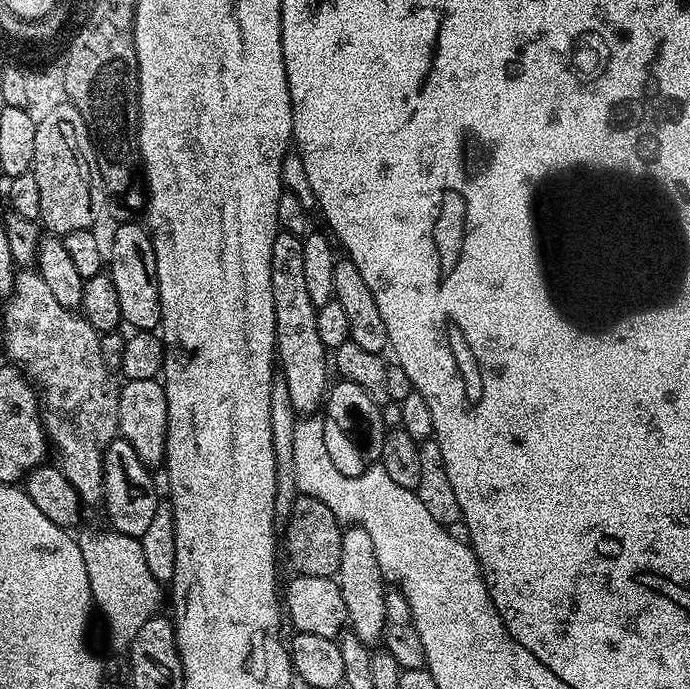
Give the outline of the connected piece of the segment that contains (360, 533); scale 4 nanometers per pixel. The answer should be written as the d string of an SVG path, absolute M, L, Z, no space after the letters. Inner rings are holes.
M348 526L342 531L342 562L334 577L342 590L342 599L346 602L348 615L347 627L351 635L357 636L362 643L375 645L383 637L386 622L386 581L378 566L378 558L374 558L374 545L370 542L370 534L359 526Z

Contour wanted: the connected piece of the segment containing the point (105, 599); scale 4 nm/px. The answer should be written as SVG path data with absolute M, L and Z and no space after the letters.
M105 530L97 536L81 535L78 543L82 550L82 562L86 562L92 599L98 612L100 608L105 622L108 623L112 644L116 648L131 649L132 640L138 630L142 630L149 618L161 611L161 581L152 572L152 568L146 566L142 546L135 536Z

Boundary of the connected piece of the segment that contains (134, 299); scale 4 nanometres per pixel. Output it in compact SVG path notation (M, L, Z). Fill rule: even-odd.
M124 224L113 234L112 252L110 248L110 275L114 282L114 290L118 290L118 306L122 306L121 321L125 325L129 324L129 329L150 332L159 329L162 306L158 294L158 270L152 238L141 225L140 228L136 224Z

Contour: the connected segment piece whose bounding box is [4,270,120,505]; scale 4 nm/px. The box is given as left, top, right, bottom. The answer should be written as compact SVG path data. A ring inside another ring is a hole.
M20 270L16 273L16 285L7 297L4 308L4 352L9 361L19 368L38 389L44 418L44 430L48 433L51 447L56 452L55 463L60 472L70 478L70 486L78 490L85 505L99 505L104 499L104 451L110 442L117 439L118 398L117 381L112 381L106 359L100 345L101 333L88 325L83 315L62 306L50 294L46 282L35 270Z

